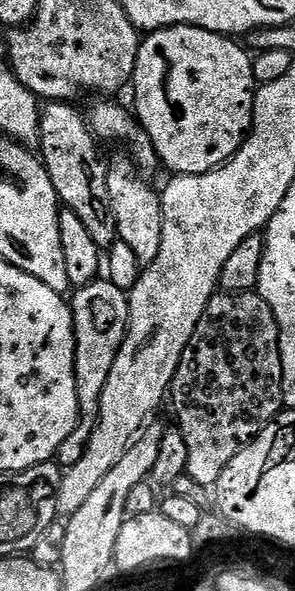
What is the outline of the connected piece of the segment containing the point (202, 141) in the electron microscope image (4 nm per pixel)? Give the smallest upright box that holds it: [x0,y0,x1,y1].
[130,26,258,175]

